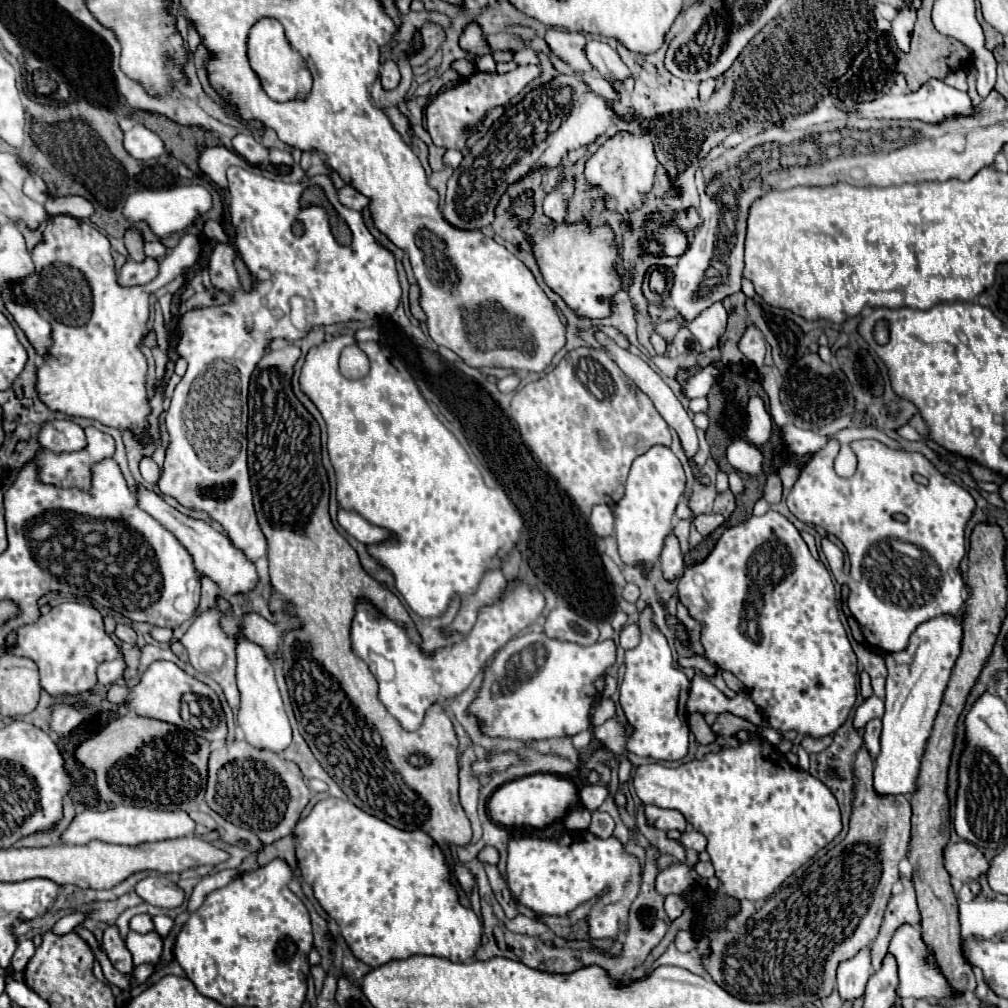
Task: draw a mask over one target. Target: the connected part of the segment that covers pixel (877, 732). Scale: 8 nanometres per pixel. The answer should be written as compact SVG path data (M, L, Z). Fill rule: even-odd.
M871 719L867 725L865 725L865 747L869 749L871 757L875 759L879 755L879 743L881 743L881 719Z

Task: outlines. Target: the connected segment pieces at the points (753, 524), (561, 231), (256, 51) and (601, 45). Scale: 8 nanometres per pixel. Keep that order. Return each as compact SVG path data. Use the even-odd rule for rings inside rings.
M767 511L761 517L751 517L745 523L739 523L735 527L729 527L723 531L723 535L719 537L719 541L715 543L713 551L695 565L687 565L683 569L683 575L679 577L679 601L687 607L689 615L701 623L701 643L705 647L707 659L717 665L721 671L729 671L733 673L739 681L743 681L743 685L747 687L751 699L755 701L757 707L763 709L763 713L767 715L767 723L777 729L777 731L789 731L795 729L801 735L813 735L813 737L825 737L829 733L833 733L835 729L839 729L845 719L849 717L849 711L855 705L855 695L857 695L857 659L855 653L847 641L845 629L837 617L837 607L835 607L835 589L833 589L833 579L831 573L825 569L825 565L821 561L817 561L807 543L803 541L799 529L781 513L777 511ZM779 543L779 555L787 555L787 563L779 563L781 559L773 553L771 545Z
M527 197L521 199L519 203L521 215L527 219L523 223L523 229L529 227L529 223L535 225L535 233L529 235L533 241L533 251L535 259L541 267L545 283L555 289L565 303L577 311L581 317L591 317L591 319L601 319L607 317L609 311L609 297L621 287L619 277L613 271L613 261L615 261L615 249L613 249L613 233L607 225L599 229L587 231L583 223L575 225L555 225L547 217L539 215L533 217L531 201Z
M261 19L253 25L249 35L249 63L253 71L261 77L265 93L275 101L289 101L297 97L305 97L311 89L311 75L305 67L305 61L285 39L283 27L275 19Z
M591 39L585 43L585 55L589 59L589 63L603 75L603 77L615 77L619 81L625 81L625 77L629 75L627 65L621 61L619 53L607 45L605 41L597 41Z

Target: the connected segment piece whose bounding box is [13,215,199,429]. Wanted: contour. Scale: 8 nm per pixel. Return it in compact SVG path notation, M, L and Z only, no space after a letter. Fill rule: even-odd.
M53 215L47 221L41 243L37 243L31 251L35 273L29 275L25 283L17 283L17 287L13 287L13 299L17 299L17 303L33 303L37 311L41 311L41 317L51 325L51 347L43 357L43 365L37 369L37 393L41 395L41 401L49 409L61 411L69 417L97 419L103 425L119 429L145 429L145 417L149 413L145 393L147 359L141 353L139 343L149 321L150 295L173 281L175 275L181 275L193 267L197 253L199 239L185 233L171 253L160 262L159 274L153 281L137 287L121 287L121 283L117 283L115 261L107 235L91 223L79 221L77 217Z

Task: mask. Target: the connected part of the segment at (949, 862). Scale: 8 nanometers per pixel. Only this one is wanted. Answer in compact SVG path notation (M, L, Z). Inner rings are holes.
M969 841L949 843L945 849L945 869L951 877L971 883L977 881L989 869L989 861L985 855Z

